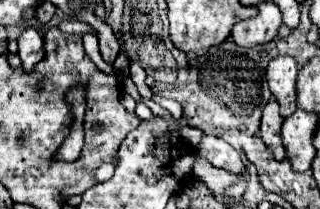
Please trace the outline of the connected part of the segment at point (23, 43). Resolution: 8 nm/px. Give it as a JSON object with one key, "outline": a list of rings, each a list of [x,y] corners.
{"outline":[[[26,28],[20,38],[18,38],[18,56],[22,60],[22,68],[30,72],[42,58],[44,58],[44,48],[42,48],[42,34],[36,32],[36,28]]]}

